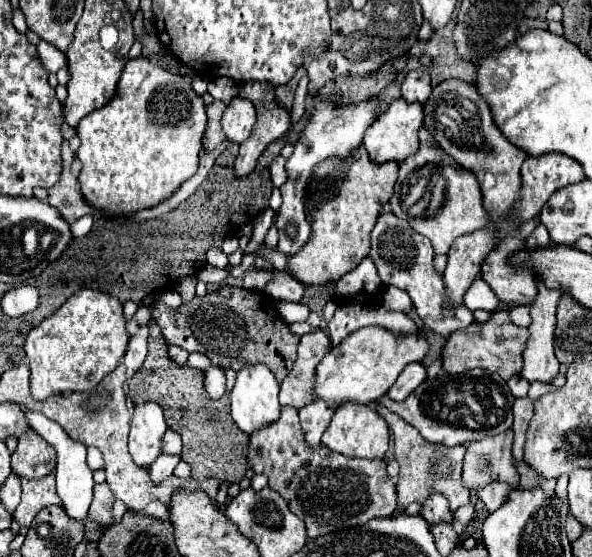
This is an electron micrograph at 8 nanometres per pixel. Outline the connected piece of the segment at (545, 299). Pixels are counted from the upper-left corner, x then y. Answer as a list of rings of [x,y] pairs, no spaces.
[[[538,281],[538,297],[530,307],[530,315],[532,315],[532,323],[528,327],[528,343],[524,349],[524,369],[522,369],[522,377],[528,379],[530,383],[534,381],[542,381],[542,383],[552,383],[554,377],[558,375],[558,359],[554,355],[554,327],[556,327],[556,307],[558,301],[562,297],[562,291],[558,289],[548,289],[542,281]]]

